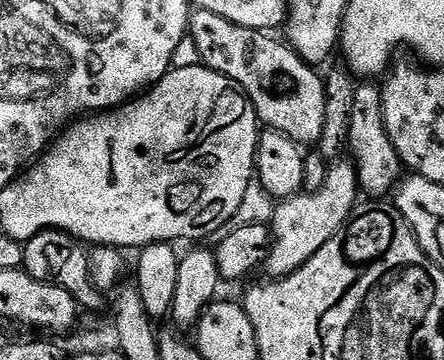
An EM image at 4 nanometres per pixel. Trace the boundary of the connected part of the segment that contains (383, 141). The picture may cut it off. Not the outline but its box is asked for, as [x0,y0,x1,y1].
[347,81,404,196]

